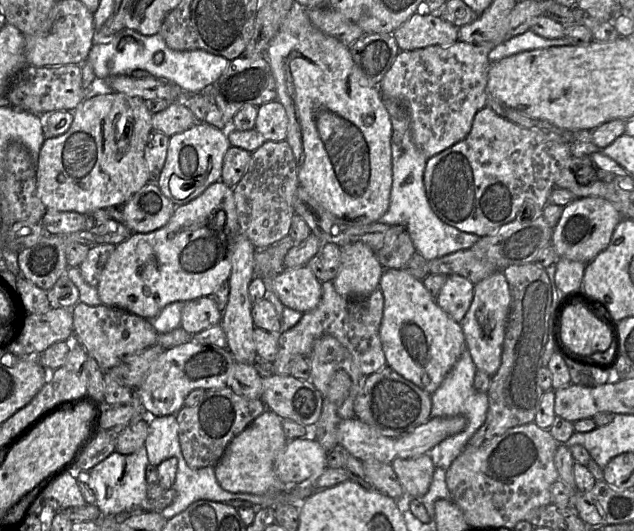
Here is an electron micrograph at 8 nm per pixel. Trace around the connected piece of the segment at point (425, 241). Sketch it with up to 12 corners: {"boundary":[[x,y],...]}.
{"boundary":[[382,99],[392,126],[392,187],[378,222],[403,226],[428,261],[480,237],[444,223],[423,183],[407,102]]}

